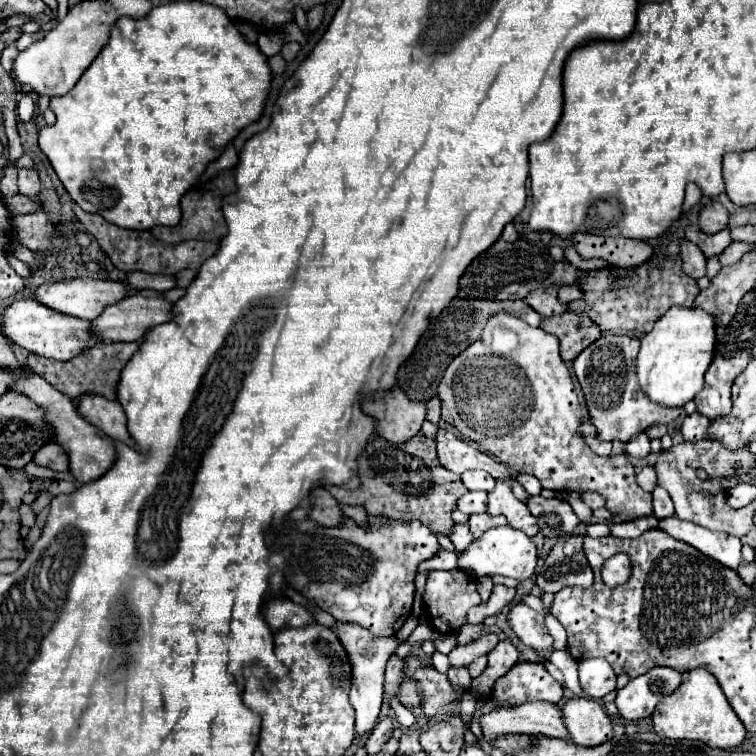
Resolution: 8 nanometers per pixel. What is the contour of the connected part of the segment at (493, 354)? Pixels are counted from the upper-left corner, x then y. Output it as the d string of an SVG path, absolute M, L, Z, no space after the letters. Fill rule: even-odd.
M496 313L484 327L482 339L464 349L446 369L438 397L442 401L442 419L454 425L462 437L478 443L482 451L492 453L502 463L510 465L518 473L534 475L544 489L562 493L586 493L596 491L606 499L606 507L620 519L634 519L652 513L652 495L642 491L636 483L636 471L628 461L628 455L600 457L578 435L580 403L574 393L568 367L558 355L558 339L540 327L534 329L522 319L510 313ZM520 371L526 381L520 381ZM528 381L532 387L532 409L528 413Z

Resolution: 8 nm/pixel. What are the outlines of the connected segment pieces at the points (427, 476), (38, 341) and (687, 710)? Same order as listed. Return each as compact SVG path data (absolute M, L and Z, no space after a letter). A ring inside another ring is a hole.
M422 433L398 445L388 443L382 437L372 437L358 457L358 477L360 487L354 491L346 491L334 485L324 485L324 489L328 489L336 501L366 507L370 515L402 521L418 519L428 529L444 535L448 535L450 527L454 525L452 511L456 509L456 501L466 493L460 475L446 471L438 463L434 439L428 439Z
M26 299L14 301L10 307L6 307L4 325L2 325L8 339L12 339L16 345L28 349L30 353L38 353L56 361L74 359L74 355L80 355L80 351L92 347L94 341L100 343L100 339L96 339L96 335L92 335L88 327L92 327L90 321L76 319L72 315L60 315L50 307L42 307L42 303Z
M692 669L690 673L686 673L686 679L680 683L680 687L656 705L652 721L658 735L664 735L668 739L698 739L708 743L710 747L720 749L734 749L746 737L742 721L730 707L728 699L722 695L716 677L706 669Z

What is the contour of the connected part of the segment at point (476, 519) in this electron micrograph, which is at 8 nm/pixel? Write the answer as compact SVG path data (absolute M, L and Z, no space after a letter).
M478 513L478 515L470 517L470 529L472 529L474 537L480 537L486 529L498 527L498 525L506 525L506 519L502 515L500 517L492 517L488 513Z

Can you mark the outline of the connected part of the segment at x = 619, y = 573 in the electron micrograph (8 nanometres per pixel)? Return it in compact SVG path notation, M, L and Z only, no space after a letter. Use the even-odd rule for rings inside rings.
M614 555L604 563L602 579L608 587L616 587L620 583L626 583L630 577L630 559L626 555Z

